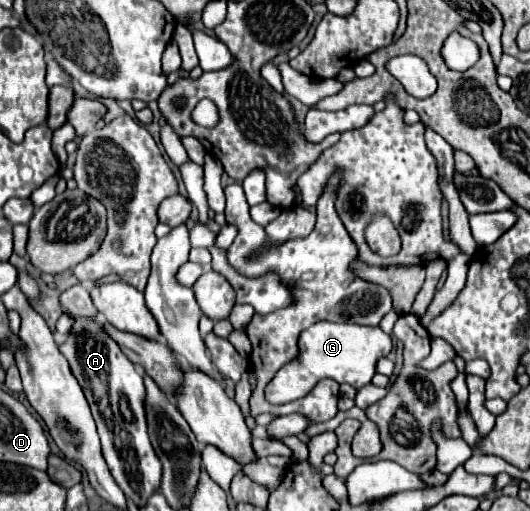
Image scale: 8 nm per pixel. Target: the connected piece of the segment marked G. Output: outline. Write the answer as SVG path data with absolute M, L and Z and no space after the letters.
M320 321L300 333L300 357L286 367L282 367L276 377L270 381L270 403L286 403L304 397L320 379L328 377L336 383L350 383L360 389L368 385L376 373L376 363L382 357L388 357L392 351L392 337L386 335L378 325L354 325L354 323L330 323Z

